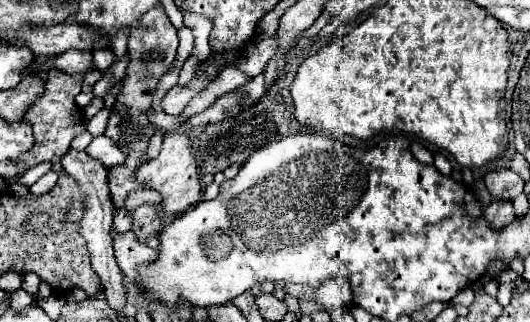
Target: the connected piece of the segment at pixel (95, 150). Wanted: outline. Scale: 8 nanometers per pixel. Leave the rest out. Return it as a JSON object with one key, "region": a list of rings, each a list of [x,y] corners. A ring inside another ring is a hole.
{"region":[[[101,135],[101,137],[95,137],[89,145],[89,155],[93,159],[99,159],[107,169],[111,167],[117,167],[117,165],[123,165],[127,161],[127,155],[121,153],[121,149],[115,145],[113,139]]]}

